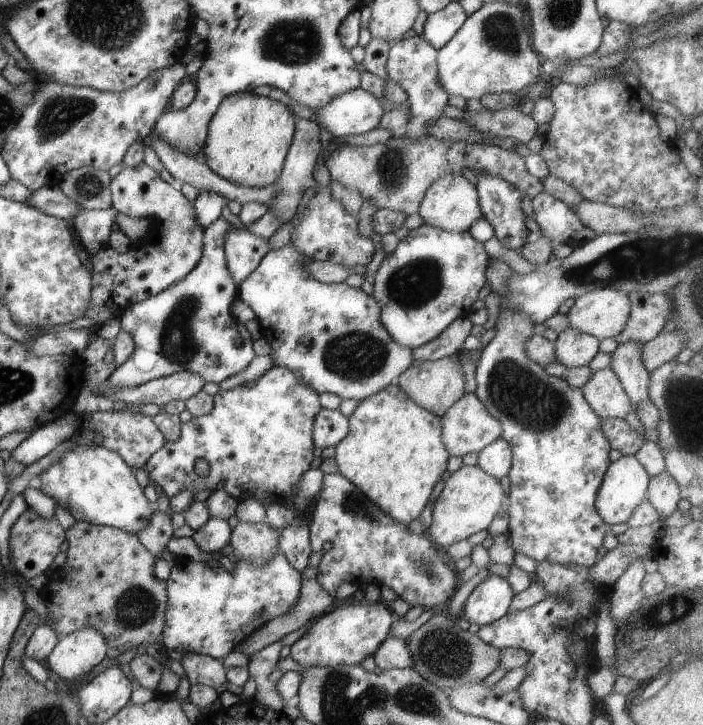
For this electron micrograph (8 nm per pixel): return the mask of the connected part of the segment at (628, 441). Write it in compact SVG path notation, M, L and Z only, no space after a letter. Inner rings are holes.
M601 418L601 432L610 448L622 455L633 455L643 442L642 436L621 418Z

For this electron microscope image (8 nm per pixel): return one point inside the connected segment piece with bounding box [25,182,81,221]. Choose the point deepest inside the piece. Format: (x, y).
(50, 200)

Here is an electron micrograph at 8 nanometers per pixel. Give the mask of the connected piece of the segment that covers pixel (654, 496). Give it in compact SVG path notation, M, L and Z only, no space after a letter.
M663 470L648 480L646 499L659 512L659 520L664 521L673 512L679 502L677 482Z

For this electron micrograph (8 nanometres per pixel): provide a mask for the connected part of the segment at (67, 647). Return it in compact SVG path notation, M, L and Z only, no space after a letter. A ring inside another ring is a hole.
M87 626L58 637L55 648L47 656L47 666L65 680L73 680L87 674L93 666L105 658L105 638L101 632Z

